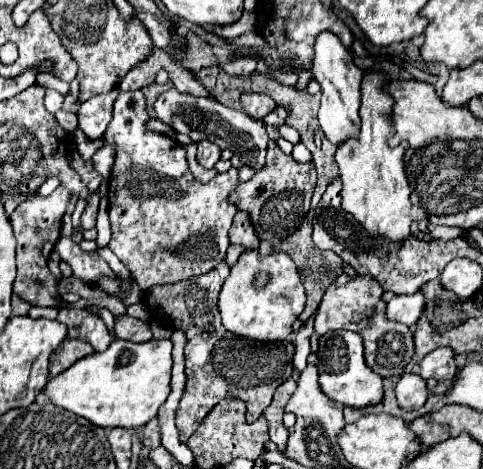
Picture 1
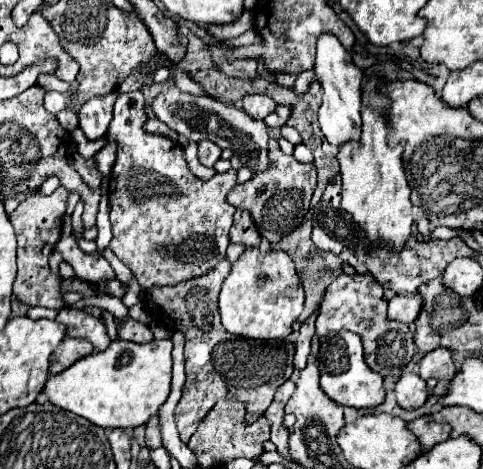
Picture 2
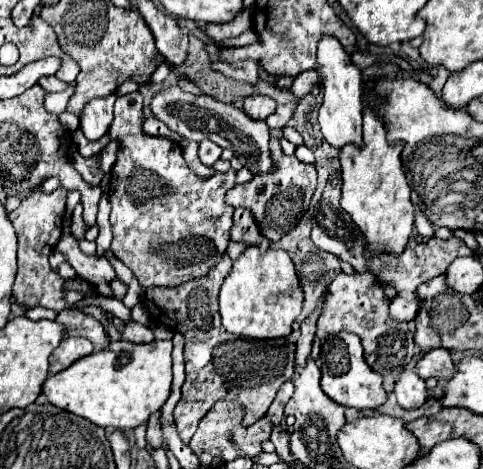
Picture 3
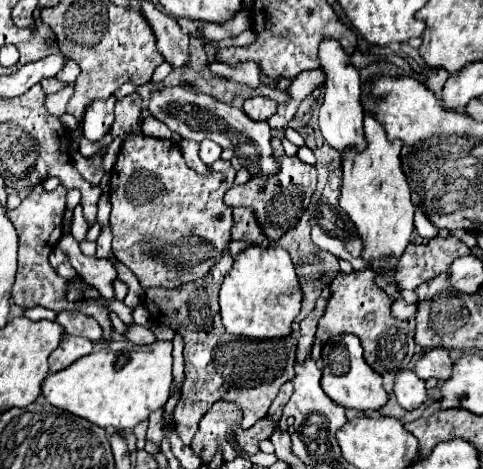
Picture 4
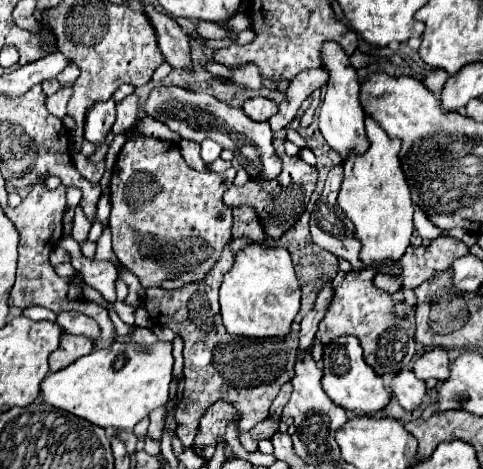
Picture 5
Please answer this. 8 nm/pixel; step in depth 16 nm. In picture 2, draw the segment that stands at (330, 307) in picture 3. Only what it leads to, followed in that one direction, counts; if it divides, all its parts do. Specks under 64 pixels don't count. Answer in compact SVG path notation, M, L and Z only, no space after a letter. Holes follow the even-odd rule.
M340 274L328 288L322 298L318 318L316 318L316 334L326 336L330 330L352 330L362 336L366 364L380 374L382 378L398 376L412 360L416 348L412 340L412 328L402 322L388 320L386 316L386 302L384 302L384 288L372 280L370 274Z

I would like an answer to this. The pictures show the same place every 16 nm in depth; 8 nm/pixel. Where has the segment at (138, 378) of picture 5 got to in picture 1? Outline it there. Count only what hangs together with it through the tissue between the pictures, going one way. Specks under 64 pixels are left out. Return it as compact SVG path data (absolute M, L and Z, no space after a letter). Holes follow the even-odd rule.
M112 340L104 352L94 352L56 378L50 378L44 392L52 404L70 410L102 428L140 428L146 426L170 394L172 342Z

